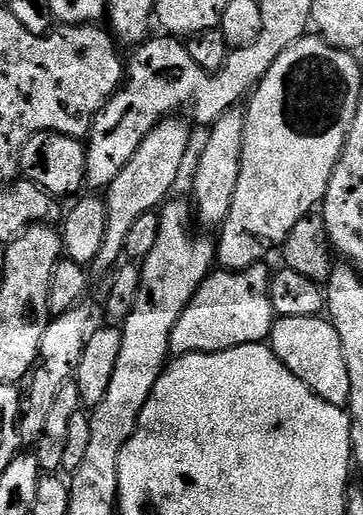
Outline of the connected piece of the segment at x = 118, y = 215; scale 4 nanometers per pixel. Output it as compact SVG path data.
M171 117L158 123L156 129L152 129L152 133L148 133L148 137L140 141L140 149L136 149L132 161L124 165L120 177L116 177L116 181L112 181L112 185L105 192L107 229L104 231L99 253L94 258L93 270L109 272L123 258L128 229L132 229L134 222L144 217L144 213L158 211L171 198L170 190L177 185L178 174L181 173L182 166L186 163L186 154L190 151L191 124L183 119Z

